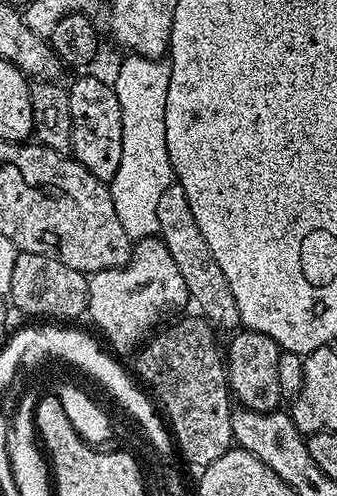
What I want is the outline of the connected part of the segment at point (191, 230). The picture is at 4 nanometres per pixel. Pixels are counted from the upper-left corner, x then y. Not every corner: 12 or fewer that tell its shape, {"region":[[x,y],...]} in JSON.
{"region":[[185,191],[157,202],[158,236],[188,298],[216,330],[240,328],[225,280]]}

